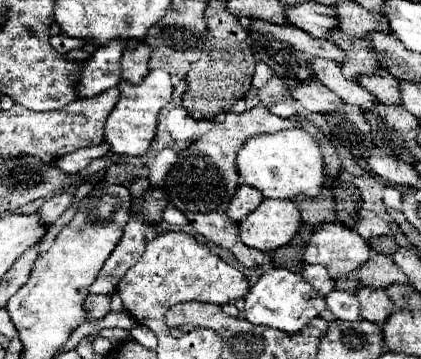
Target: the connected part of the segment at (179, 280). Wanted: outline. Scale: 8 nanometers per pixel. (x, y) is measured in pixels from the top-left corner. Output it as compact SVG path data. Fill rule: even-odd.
M166 232L148 242L144 256L124 274L118 284L118 294L126 312L138 322L148 326L158 338L166 334L164 314L170 306L186 300L228 304L248 292L248 282L240 270L226 264L208 246L196 242L184 232Z

